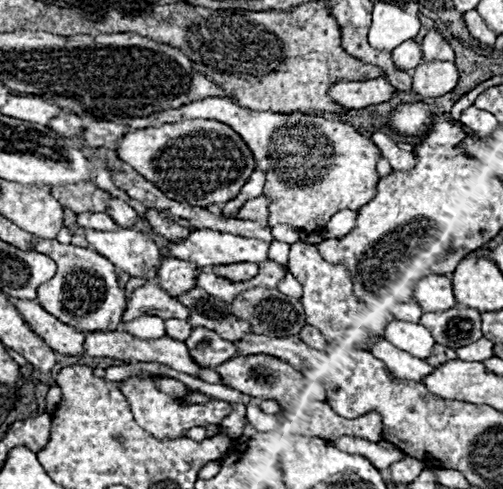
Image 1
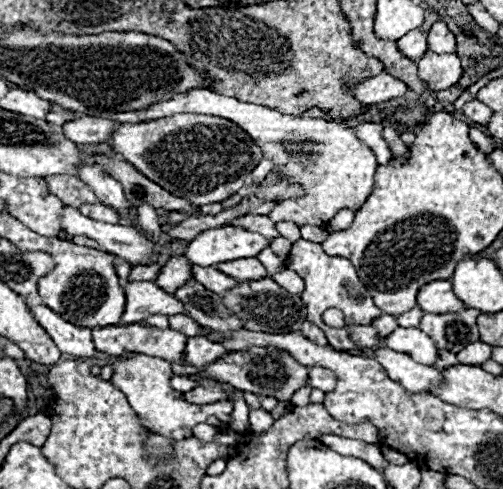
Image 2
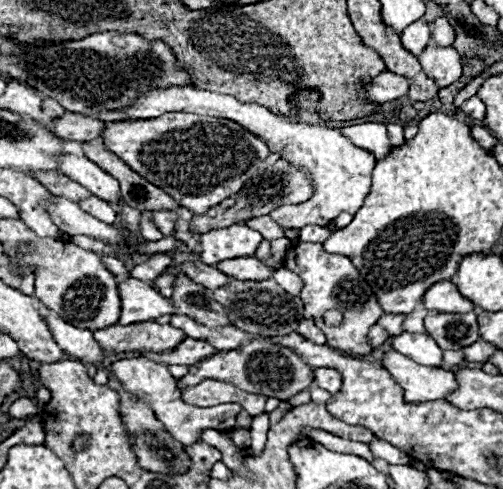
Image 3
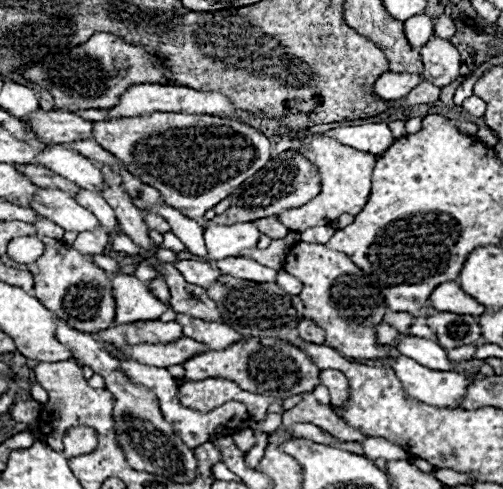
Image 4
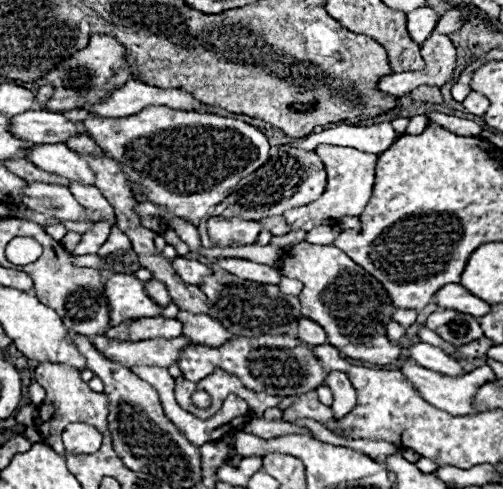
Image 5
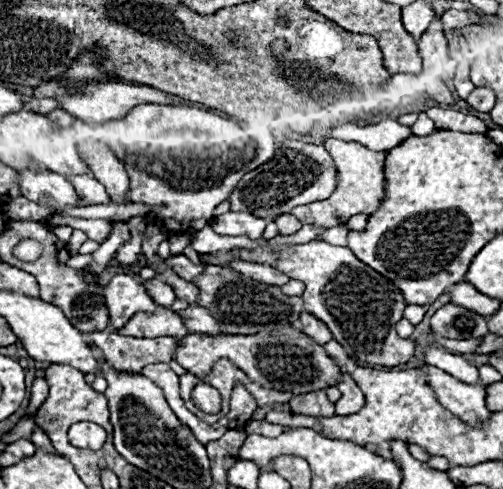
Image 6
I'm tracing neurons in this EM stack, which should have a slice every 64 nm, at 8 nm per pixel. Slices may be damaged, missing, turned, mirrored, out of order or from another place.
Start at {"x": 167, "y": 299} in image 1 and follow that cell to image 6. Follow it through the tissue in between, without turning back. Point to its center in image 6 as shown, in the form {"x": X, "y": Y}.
{"x": 125, "y": 296}

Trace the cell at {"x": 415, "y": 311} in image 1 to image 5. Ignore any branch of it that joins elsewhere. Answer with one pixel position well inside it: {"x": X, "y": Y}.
{"x": 426, "y": 335}

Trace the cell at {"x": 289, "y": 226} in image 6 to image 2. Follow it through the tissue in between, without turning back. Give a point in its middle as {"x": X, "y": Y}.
{"x": 261, "y": 224}

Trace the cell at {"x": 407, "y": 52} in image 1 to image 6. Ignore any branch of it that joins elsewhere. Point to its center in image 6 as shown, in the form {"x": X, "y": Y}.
{"x": 416, "y": 17}

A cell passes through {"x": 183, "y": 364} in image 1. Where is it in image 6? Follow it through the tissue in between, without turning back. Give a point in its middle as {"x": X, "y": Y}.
{"x": 164, "y": 322}

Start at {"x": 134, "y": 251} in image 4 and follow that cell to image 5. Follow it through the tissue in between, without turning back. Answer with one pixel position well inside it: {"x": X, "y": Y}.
{"x": 118, "y": 240}

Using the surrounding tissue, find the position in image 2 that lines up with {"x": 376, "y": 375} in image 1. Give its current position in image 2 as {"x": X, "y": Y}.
{"x": 373, "y": 379}

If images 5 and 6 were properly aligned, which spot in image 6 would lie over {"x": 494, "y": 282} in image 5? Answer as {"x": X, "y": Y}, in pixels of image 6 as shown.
{"x": 499, "y": 281}

